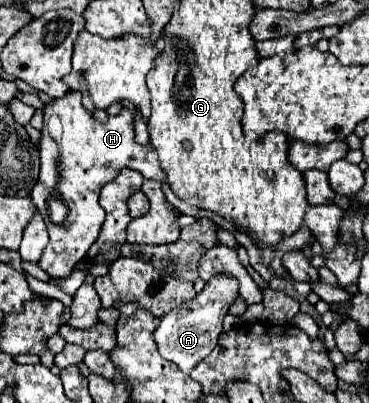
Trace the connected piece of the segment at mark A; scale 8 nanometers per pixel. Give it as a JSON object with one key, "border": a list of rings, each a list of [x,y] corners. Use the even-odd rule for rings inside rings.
{"border":[[[216,274],[210,282],[204,284],[202,292],[198,292],[192,300],[180,304],[160,318],[156,328],[156,344],[158,352],[164,360],[174,362],[182,372],[190,372],[198,362],[202,362],[218,344],[218,336],[222,332],[222,320],[228,314],[228,308],[240,296],[238,282],[230,274]]]}

